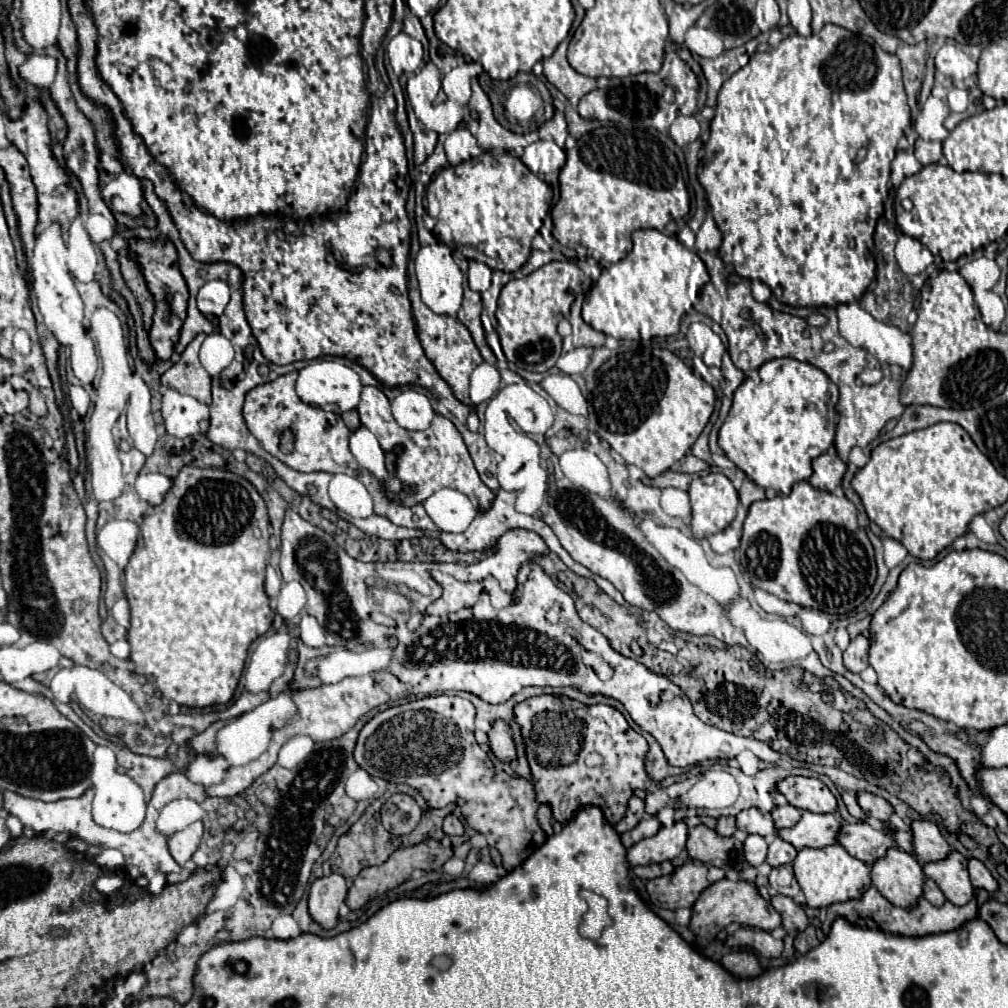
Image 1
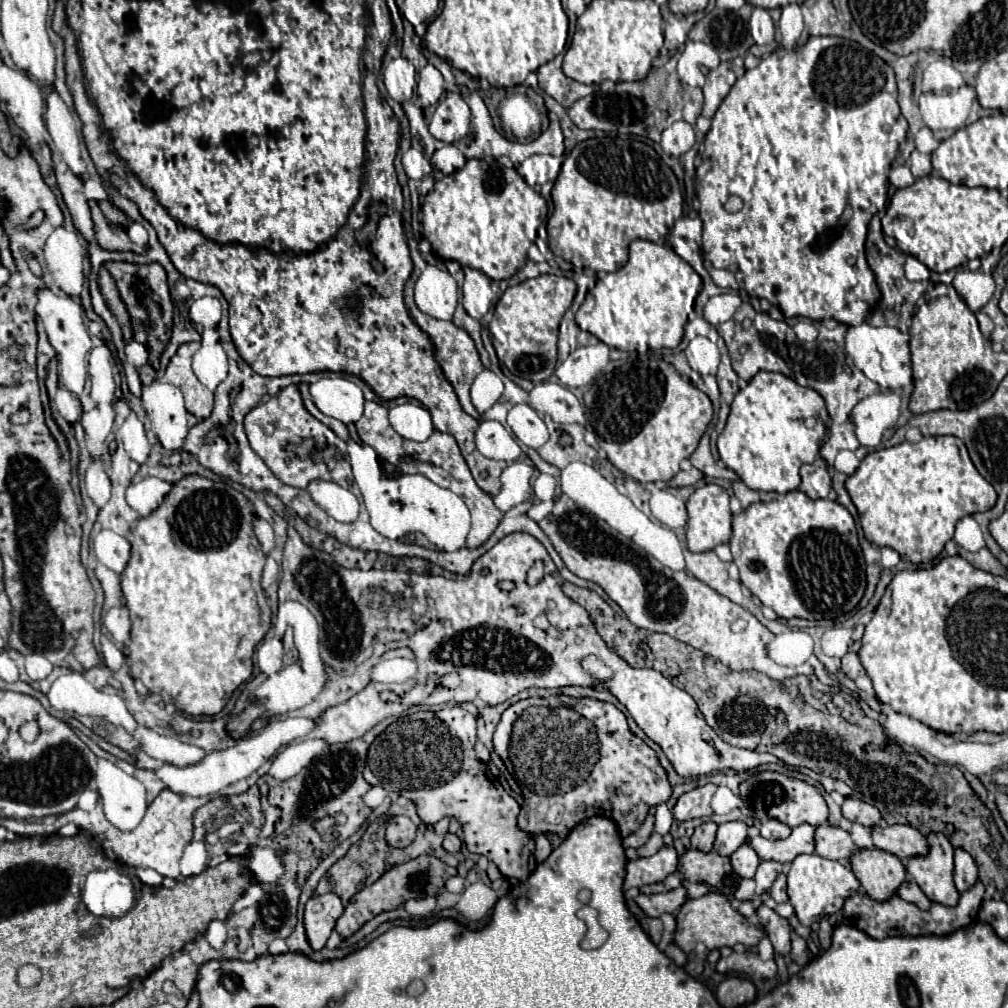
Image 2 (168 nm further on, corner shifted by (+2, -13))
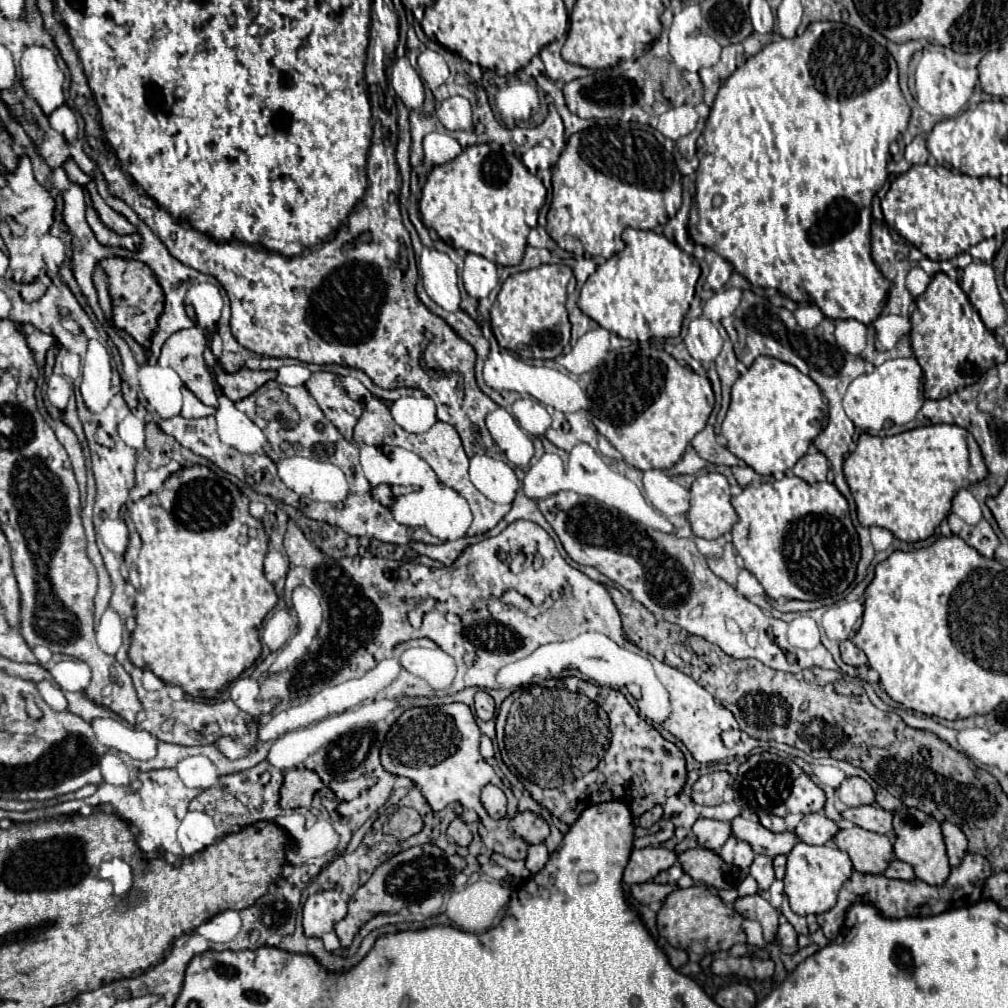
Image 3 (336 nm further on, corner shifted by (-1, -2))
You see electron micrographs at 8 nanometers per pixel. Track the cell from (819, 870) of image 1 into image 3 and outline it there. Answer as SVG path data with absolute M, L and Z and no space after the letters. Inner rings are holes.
M795 843L795 847L787 855L787 867L785 867L785 895L789 897L791 909L797 915L819 915L835 907L837 895L841 885L851 877L853 863L847 853L829 847L829 845L807 845L807 843Z

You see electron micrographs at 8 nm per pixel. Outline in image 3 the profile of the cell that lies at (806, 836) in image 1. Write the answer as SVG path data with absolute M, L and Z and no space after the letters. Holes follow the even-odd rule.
M743 817L731 819L731 835L737 837L739 841L747 841L755 853L767 857L787 855L797 843L797 837L791 831L771 833L759 821L749 821Z

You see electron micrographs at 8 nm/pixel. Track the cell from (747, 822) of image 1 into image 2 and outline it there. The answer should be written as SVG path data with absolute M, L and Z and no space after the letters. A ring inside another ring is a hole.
M726 822L718 826L714 850L720 852L722 856L730 856L746 842L748 842L748 826L744 822Z

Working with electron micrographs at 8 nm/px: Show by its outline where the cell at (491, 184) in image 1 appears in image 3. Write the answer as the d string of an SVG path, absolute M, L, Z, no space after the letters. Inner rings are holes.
M479 143L465 147L453 161L437 165L429 173L419 201L419 215L427 229L435 229L437 235L457 251L477 253L497 265L519 265L525 255L527 235L538 224L546 193L541 179L531 175L513 153L507 155L503 151L493 151L489 145Z

